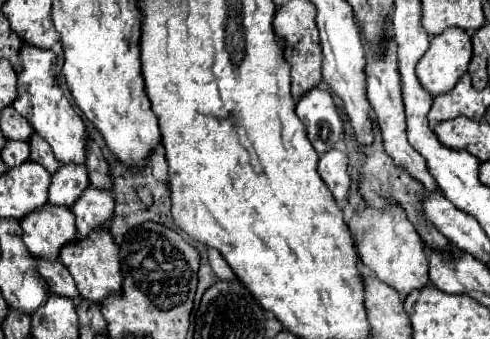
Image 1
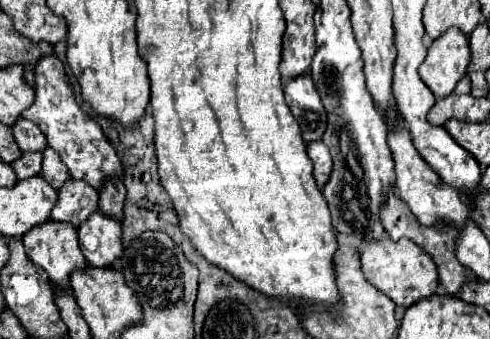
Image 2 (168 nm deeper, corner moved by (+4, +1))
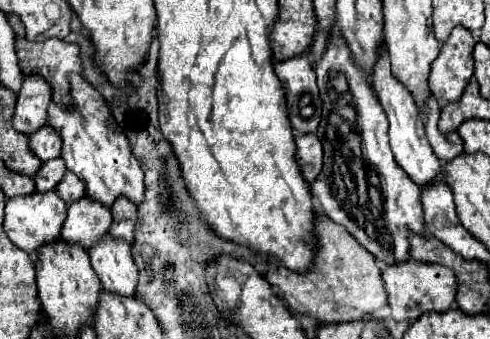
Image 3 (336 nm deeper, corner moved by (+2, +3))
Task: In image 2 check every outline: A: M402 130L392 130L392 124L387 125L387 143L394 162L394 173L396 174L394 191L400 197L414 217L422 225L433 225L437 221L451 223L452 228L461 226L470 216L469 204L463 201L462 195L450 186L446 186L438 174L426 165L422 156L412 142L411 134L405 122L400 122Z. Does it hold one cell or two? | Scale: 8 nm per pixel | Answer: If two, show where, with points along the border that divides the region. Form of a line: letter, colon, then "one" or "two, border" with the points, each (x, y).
A: one

